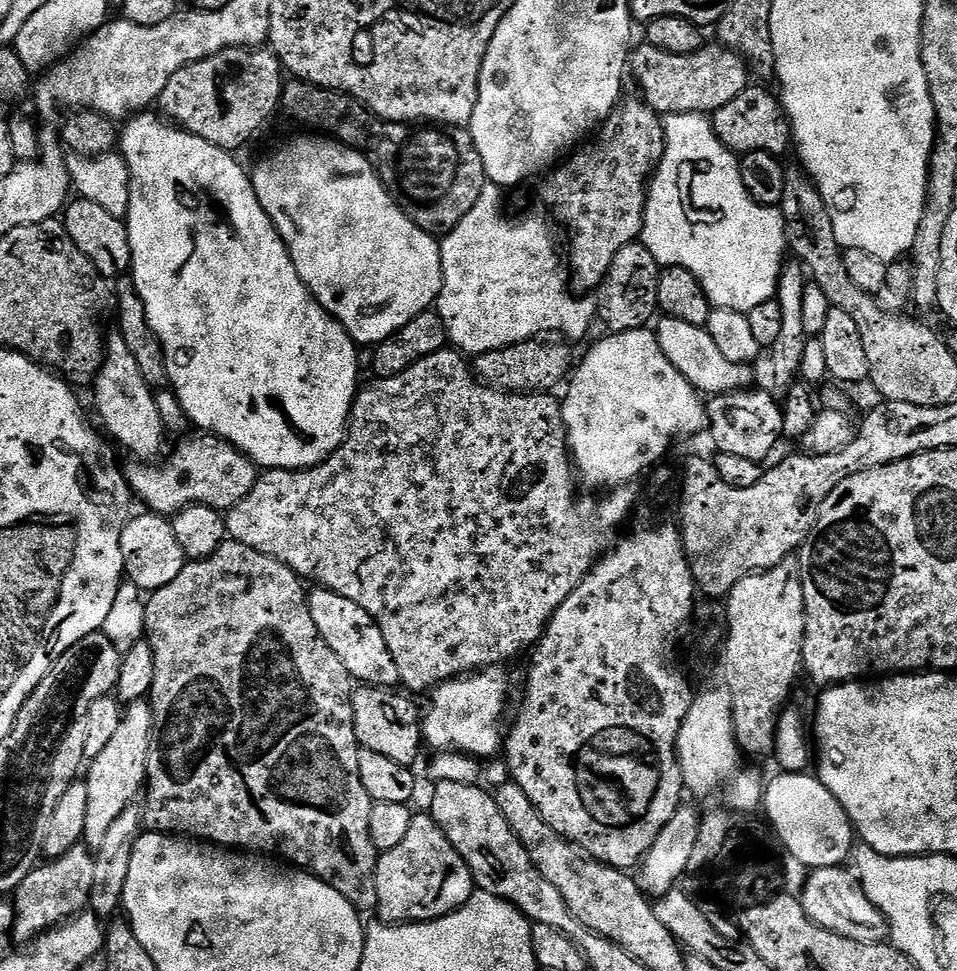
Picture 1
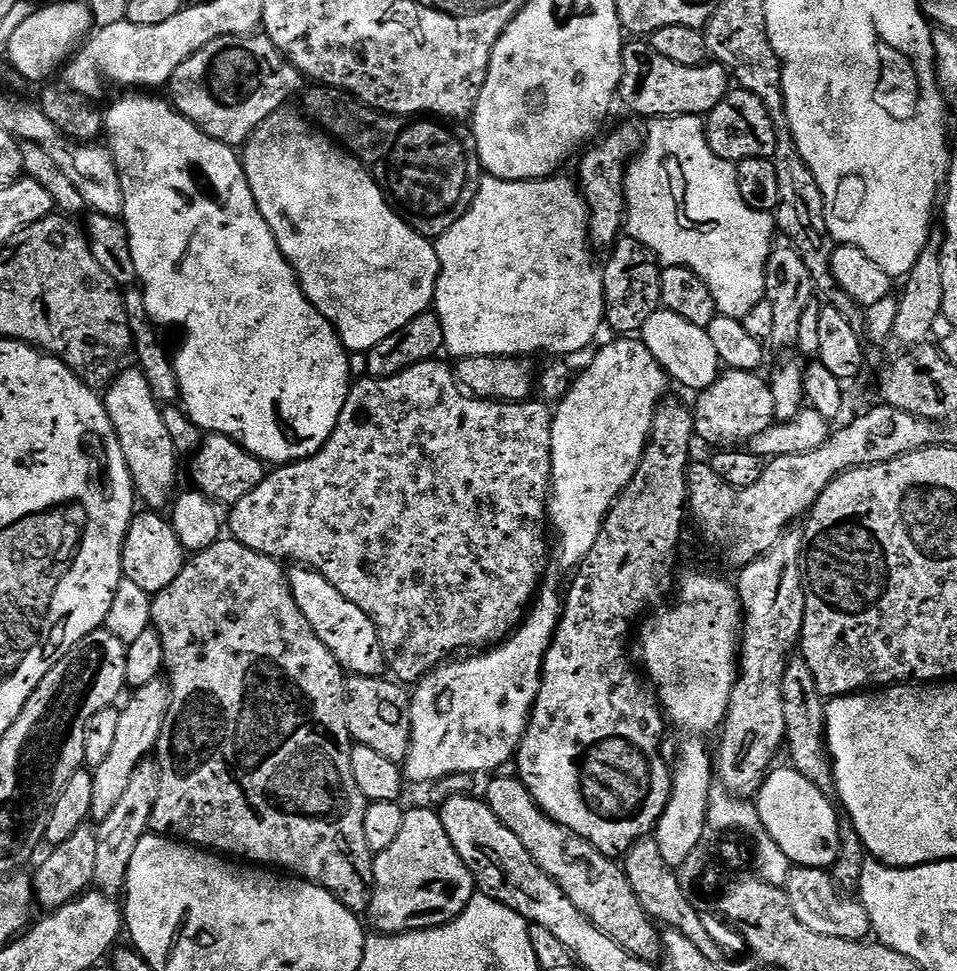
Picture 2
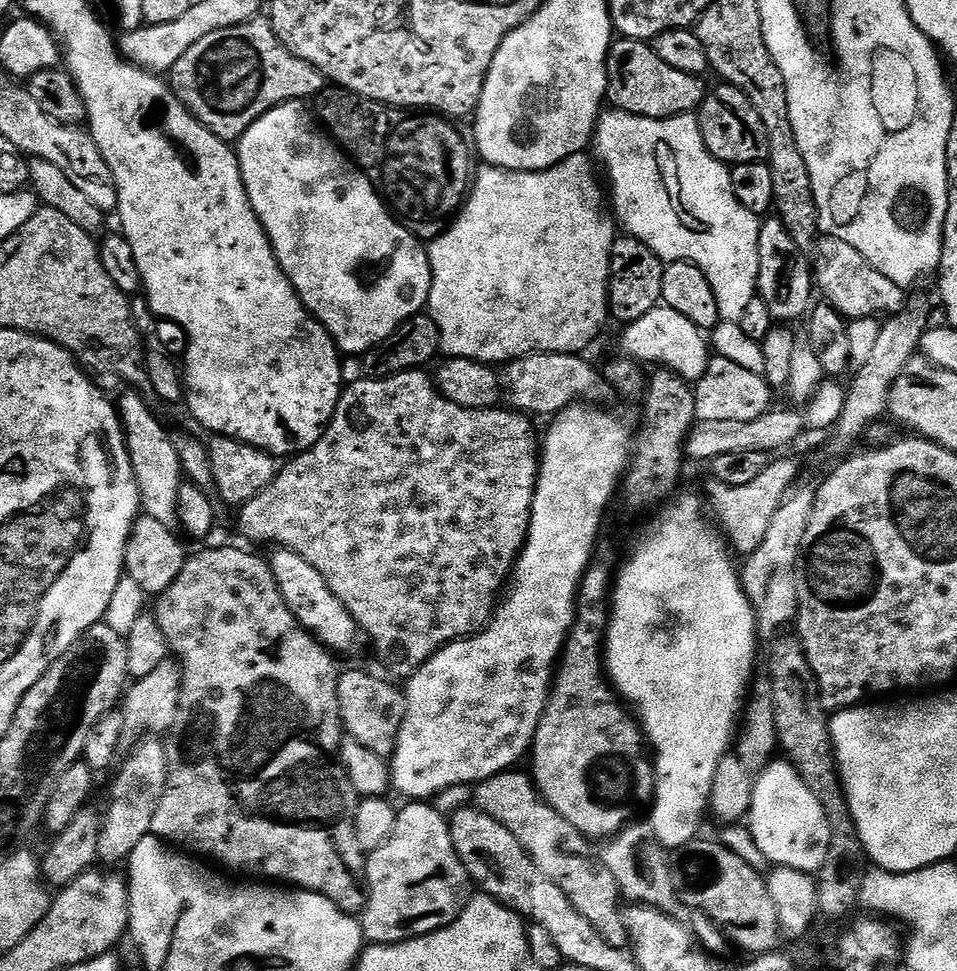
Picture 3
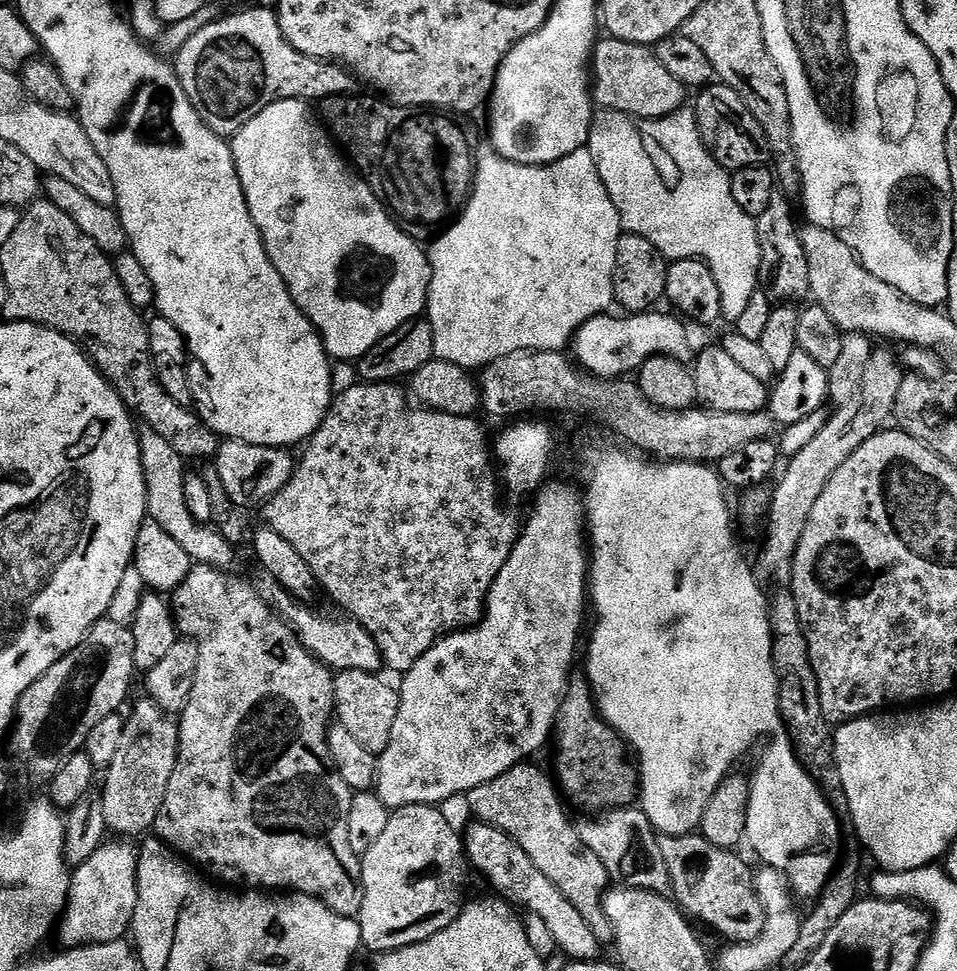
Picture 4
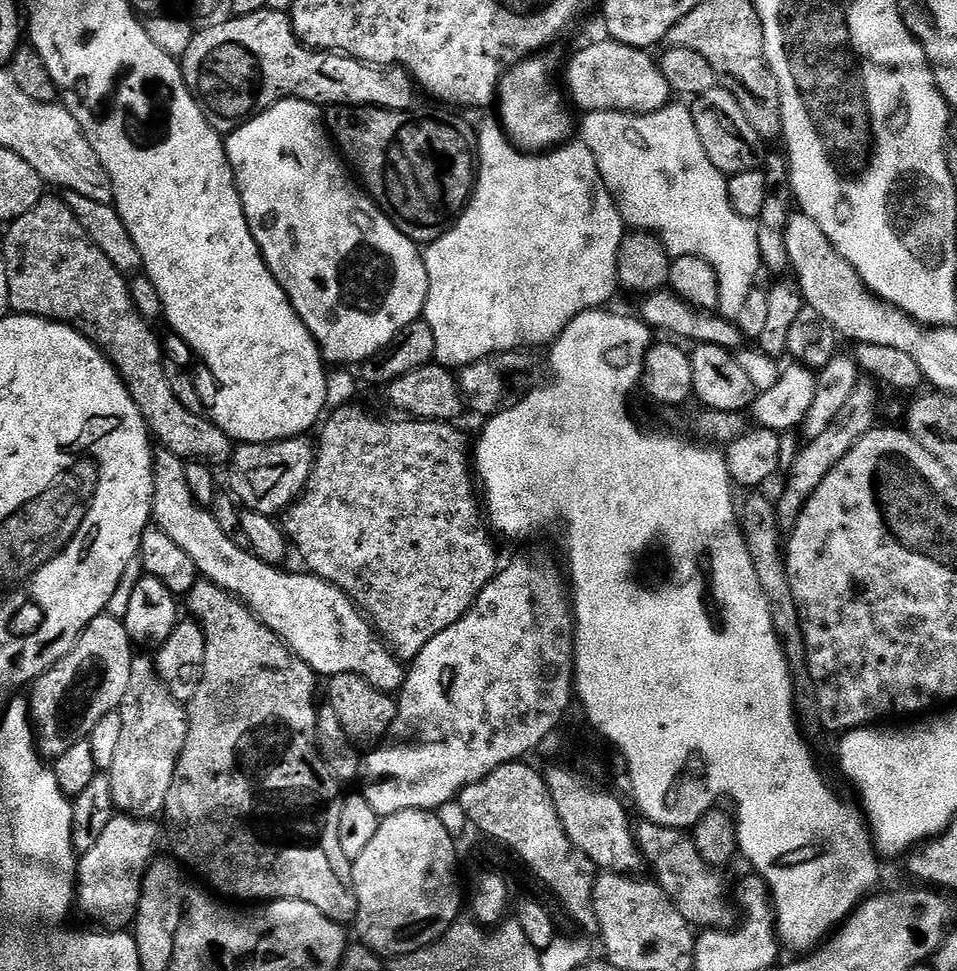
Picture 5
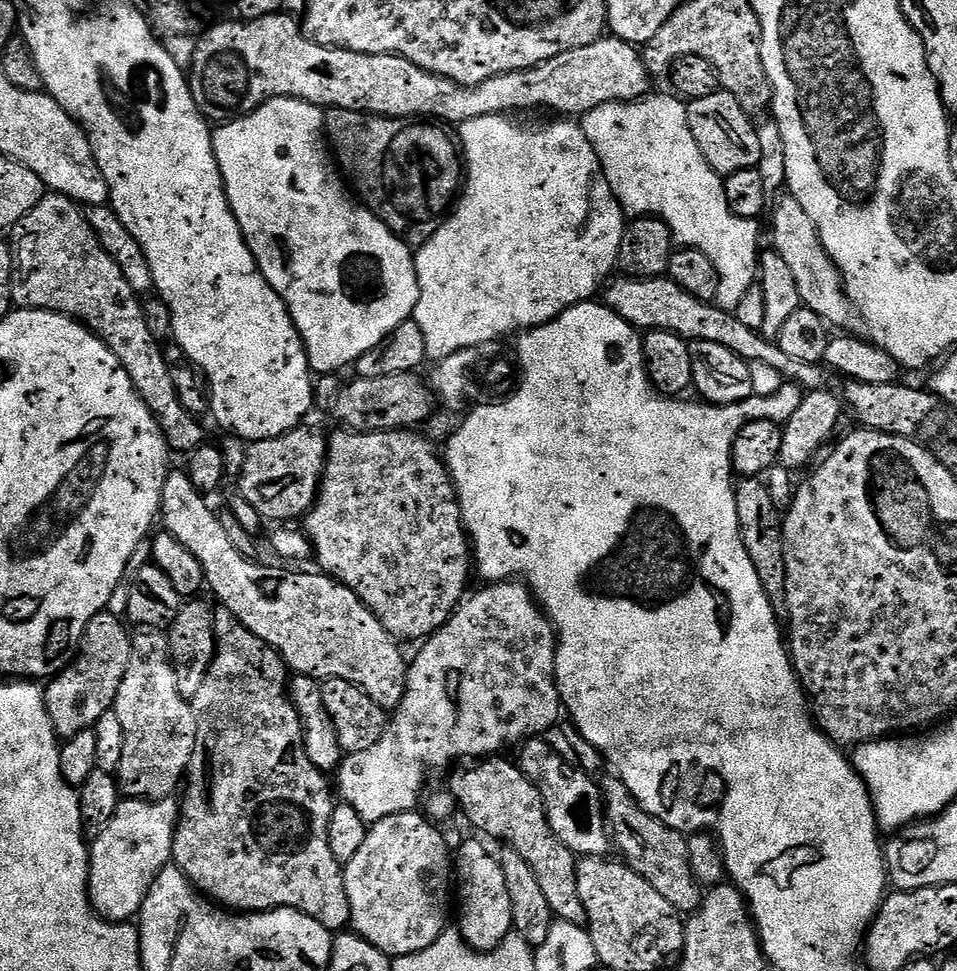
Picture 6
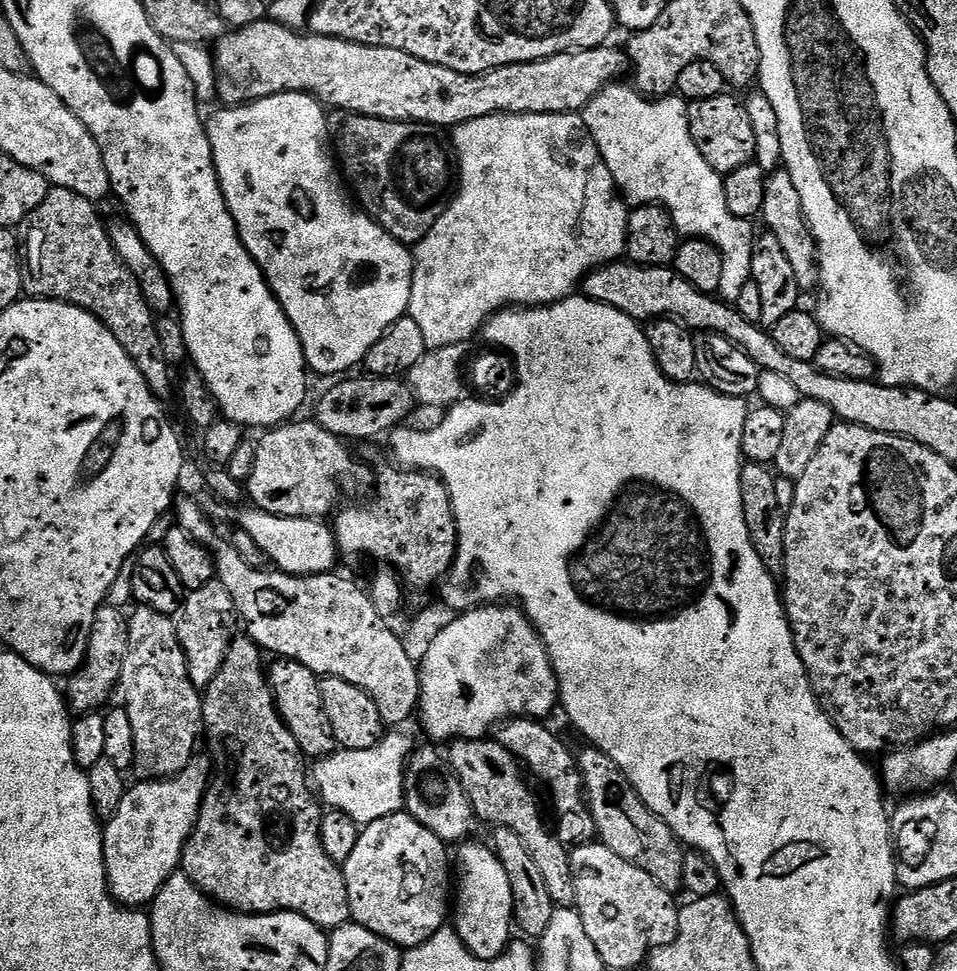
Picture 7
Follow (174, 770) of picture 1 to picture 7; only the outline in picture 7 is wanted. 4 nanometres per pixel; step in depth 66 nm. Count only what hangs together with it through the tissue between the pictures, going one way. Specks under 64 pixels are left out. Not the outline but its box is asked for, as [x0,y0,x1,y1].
[182,635,352,930]

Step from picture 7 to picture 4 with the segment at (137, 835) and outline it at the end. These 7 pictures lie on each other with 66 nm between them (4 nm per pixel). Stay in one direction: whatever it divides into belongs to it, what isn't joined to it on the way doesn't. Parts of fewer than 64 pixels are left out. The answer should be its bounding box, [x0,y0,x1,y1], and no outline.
[58,842,138,949]

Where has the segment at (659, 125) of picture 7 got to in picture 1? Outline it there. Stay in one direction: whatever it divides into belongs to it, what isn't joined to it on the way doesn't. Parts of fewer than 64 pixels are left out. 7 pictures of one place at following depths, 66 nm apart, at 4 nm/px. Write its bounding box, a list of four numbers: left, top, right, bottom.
[640,112,789,314]

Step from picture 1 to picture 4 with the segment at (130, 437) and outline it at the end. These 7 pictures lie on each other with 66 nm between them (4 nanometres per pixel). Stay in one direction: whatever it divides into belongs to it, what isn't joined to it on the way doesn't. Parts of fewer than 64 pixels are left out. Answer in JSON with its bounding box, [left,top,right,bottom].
[138,427,236,570]

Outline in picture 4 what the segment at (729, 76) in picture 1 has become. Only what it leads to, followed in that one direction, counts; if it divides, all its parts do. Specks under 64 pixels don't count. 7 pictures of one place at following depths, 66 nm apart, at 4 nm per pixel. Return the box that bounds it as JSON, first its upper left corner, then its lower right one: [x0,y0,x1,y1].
[590,38,686,120]

